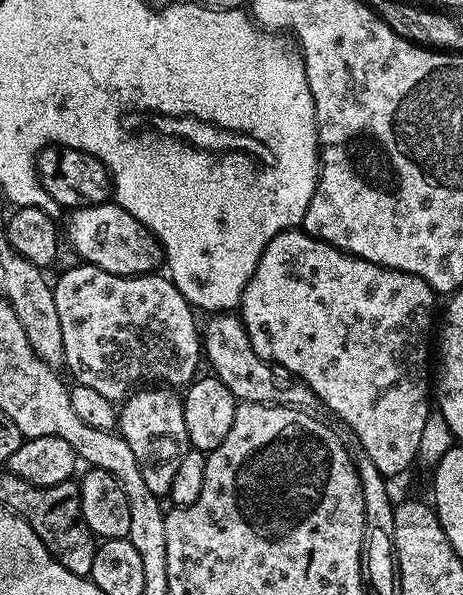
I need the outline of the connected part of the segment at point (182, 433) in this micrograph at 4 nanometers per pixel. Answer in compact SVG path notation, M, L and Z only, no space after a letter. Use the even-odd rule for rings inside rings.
M169 388L137 390L122 403L117 428L136 455L148 489L160 497L168 495L181 459L191 450L182 399Z

